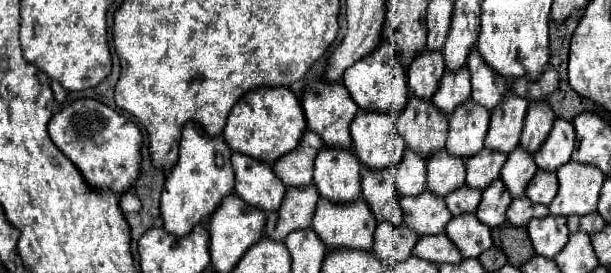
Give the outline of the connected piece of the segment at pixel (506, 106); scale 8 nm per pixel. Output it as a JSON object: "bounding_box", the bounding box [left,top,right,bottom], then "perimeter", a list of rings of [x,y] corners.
{"bounding_box":[485,91,529,153],"perimeter":[[[507,91],[507,101],[503,101],[495,113],[491,113],[489,131],[485,137],[487,149],[511,153],[519,145],[527,105],[529,101],[523,101],[523,97],[515,97],[515,93]]]}

